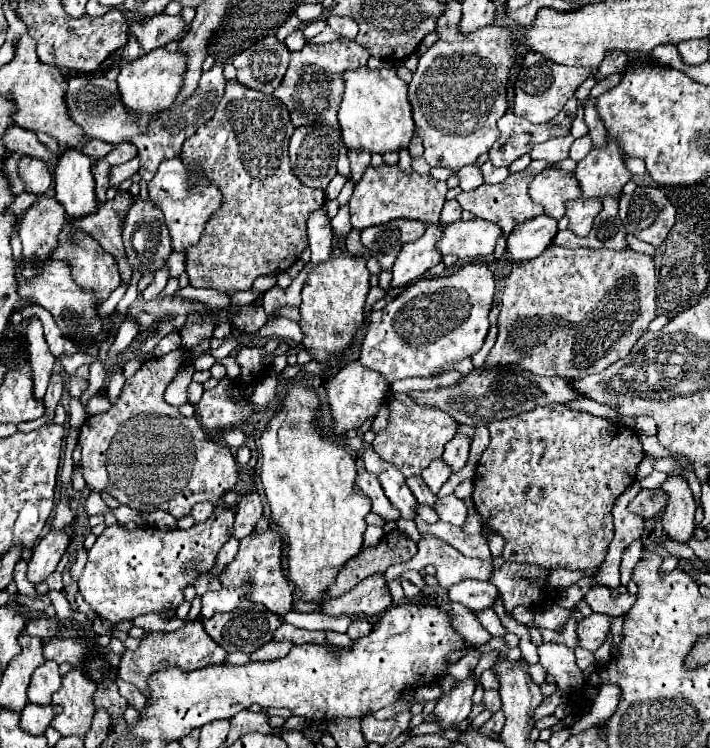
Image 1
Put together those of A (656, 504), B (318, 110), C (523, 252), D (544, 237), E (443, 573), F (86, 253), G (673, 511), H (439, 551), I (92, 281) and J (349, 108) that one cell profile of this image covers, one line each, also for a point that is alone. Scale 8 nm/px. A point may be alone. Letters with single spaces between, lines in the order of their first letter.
A
B
C D
E H
F I
G
J

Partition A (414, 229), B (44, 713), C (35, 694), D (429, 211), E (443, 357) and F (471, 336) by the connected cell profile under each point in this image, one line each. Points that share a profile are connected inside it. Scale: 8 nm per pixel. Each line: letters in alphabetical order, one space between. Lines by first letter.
A
B
C
D
E F

